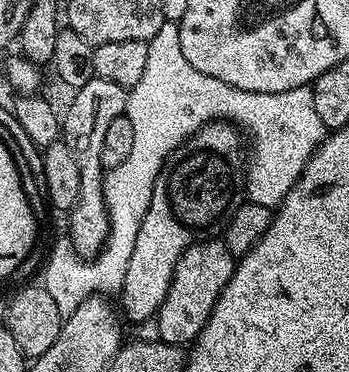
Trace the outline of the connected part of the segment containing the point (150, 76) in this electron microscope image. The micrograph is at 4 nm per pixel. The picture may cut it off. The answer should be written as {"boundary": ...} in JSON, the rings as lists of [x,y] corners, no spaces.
{"boundary":[[[164,23],[147,46],[149,56],[145,72],[127,95],[125,115],[129,123],[133,123],[133,148],[129,150],[125,163],[106,170],[103,179],[107,214],[111,220],[107,243],[96,257],[84,259],[72,249],[70,240],[63,239],[52,247],[47,266],[43,269],[43,289],[49,291],[53,303],[57,303],[57,311],[65,315],[77,311],[77,307],[91,297],[118,294],[122,290],[125,270],[129,268],[137,240],[137,227],[141,227],[141,219],[145,219],[145,211],[149,211],[149,199],[153,199],[157,175],[167,156],[178,145],[184,145],[201,126],[226,121],[246,134],[249,156],[245,161],[245,197],[247,201],[270,210],[278,207],[285,195],[289,195],[325,136],[317,107],[313,107],[310,87],[302,85],[293,87],[293,91],[276,93],[229,87],[229,83],[221,83],[221,79],[197,71],[197,67],[185,59],[185,51],[181,51],[179,42],[179,27],[175,23]]]}

